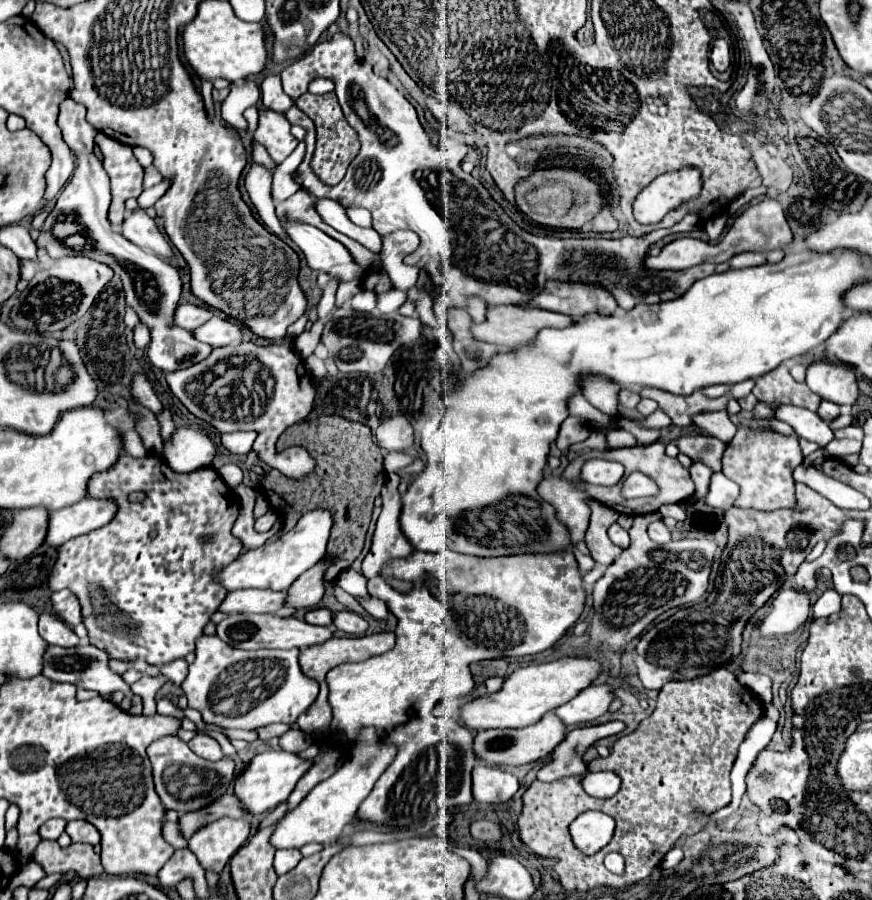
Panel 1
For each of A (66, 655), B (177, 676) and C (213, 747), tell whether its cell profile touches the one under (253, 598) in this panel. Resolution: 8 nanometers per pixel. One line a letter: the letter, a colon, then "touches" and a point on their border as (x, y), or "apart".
A: apart
B: apart
C: apart

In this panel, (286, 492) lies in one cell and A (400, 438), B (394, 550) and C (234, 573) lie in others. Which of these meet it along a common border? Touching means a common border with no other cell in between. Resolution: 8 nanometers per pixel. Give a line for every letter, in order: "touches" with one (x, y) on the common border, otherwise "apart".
A: touches (375, 440)
B: touches (383, 485)
C: touches (329, 531)

